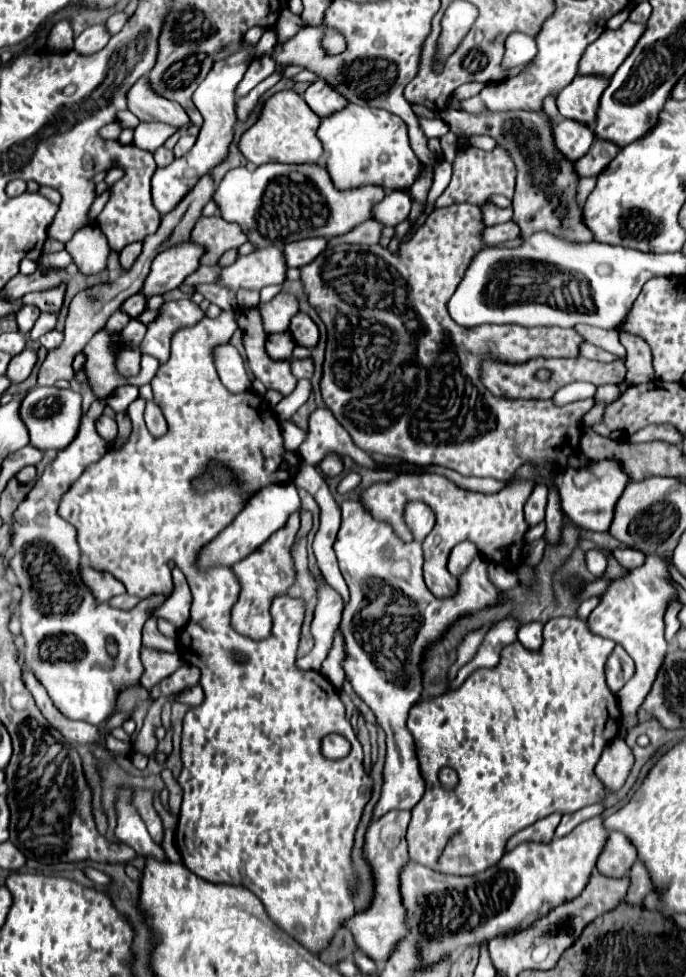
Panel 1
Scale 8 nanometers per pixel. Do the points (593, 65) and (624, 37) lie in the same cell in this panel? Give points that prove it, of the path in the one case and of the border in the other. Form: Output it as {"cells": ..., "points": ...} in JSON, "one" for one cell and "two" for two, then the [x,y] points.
{"cells":"one","points":[[613,59],[628,47]]}

